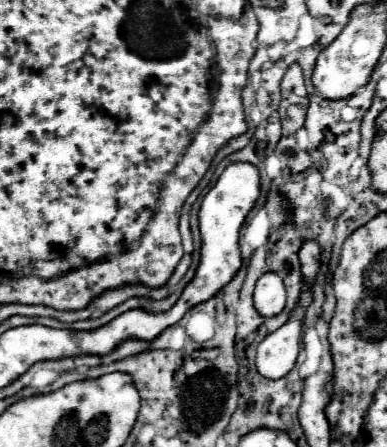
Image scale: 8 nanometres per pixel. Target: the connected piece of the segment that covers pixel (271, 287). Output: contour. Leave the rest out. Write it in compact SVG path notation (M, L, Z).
M265 273L257 281L255 293L253 293L253 303L255 303L255 309L259 311L259 315L263 315L263 317L275 317L275 315L279 315L279 311L283 311L285 287L283 287L283 281L279 279L279 275Z

